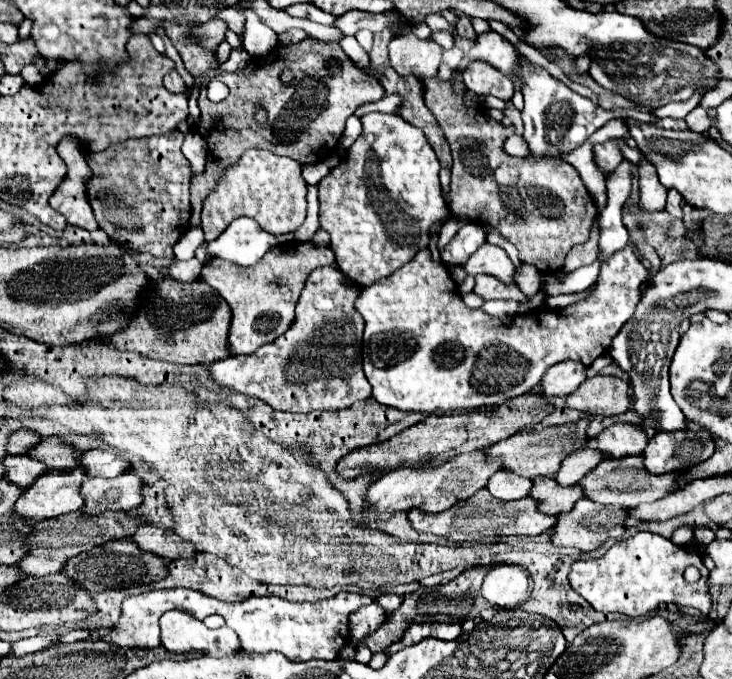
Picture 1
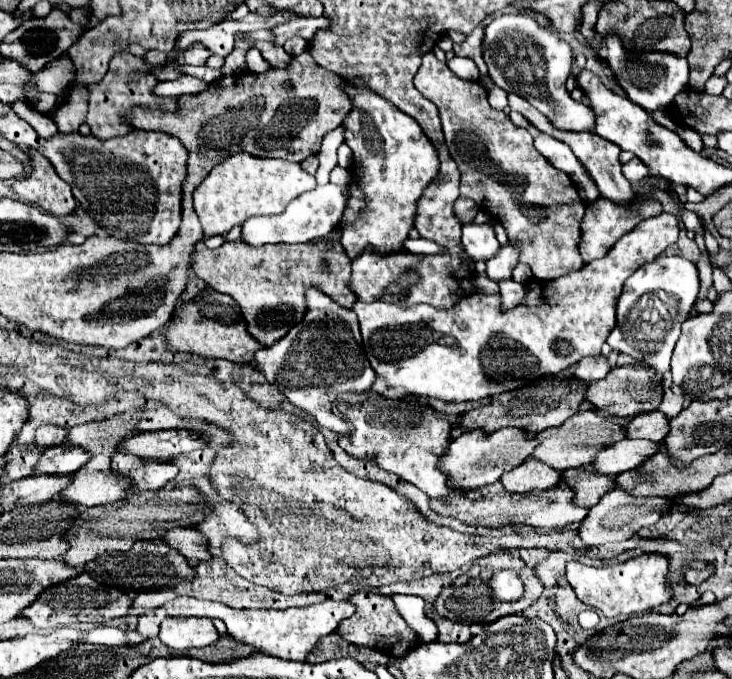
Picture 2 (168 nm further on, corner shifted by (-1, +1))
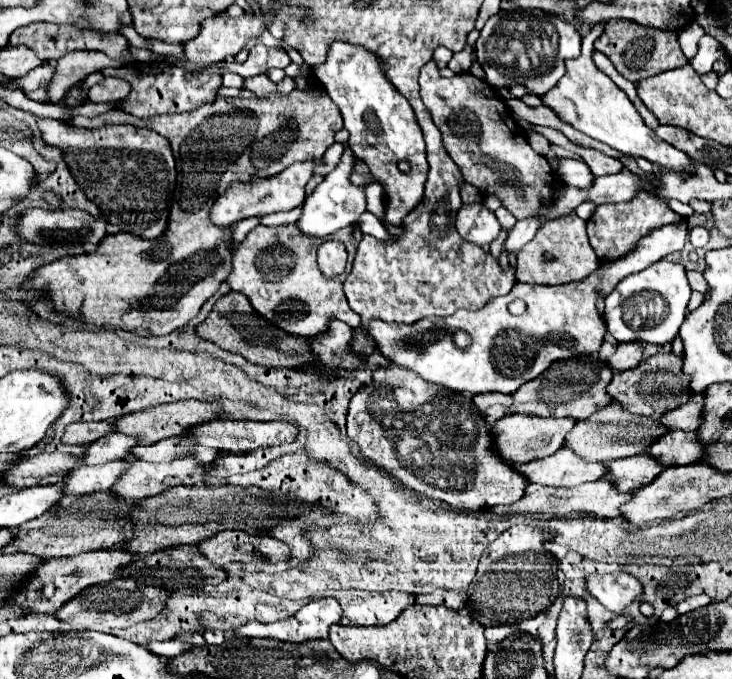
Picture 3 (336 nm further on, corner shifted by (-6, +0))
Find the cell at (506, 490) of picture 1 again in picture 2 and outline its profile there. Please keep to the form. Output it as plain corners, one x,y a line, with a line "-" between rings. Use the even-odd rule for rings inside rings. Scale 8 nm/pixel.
529,458
515,470
503,474
501,484
509,494
517,492
531,492
531,490
547,490
557,486
561,480
561,472

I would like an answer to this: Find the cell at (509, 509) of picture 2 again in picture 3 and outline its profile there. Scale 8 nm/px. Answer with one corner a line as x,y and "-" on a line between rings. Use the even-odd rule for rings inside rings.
600,479
594,483
582,483
572,489
548,489
548,493
560,493
558,501
552,501
556,517
568,517
574,511
578,513
596,513
598,517
610,519
620,517
620,507
632,499
632,491
622,493
612,487
608,479

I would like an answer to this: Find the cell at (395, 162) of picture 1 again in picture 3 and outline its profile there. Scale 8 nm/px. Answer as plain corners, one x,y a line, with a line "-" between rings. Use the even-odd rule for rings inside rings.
332,43
324,65
316,65
312,71
344,117
344,127
350,131
350,149
368,165
370,173
384,187
384,219
392,225
400,225
402,219
420,203
428,175
424,137
420,125
416,123
412,107
384,75
382,61
360,45
-
400,159
410,161
410,173
400,173

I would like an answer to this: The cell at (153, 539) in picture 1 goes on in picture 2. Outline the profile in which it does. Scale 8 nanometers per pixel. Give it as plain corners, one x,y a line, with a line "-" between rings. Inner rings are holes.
173,528
167,532
163,542
183,554
189,562
209,560
211,554
207,550
207,540
193,528

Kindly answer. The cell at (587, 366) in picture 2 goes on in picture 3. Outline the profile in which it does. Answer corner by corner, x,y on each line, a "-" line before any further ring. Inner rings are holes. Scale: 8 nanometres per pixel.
620,343
618,351
608,359
608,365
614,371
626,371
636,367
642,361
644,343

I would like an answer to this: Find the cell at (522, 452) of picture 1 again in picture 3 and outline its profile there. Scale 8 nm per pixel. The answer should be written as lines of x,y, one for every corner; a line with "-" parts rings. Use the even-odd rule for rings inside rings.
616,401
610,403
608,407
592,413
588,419
576,421
572,431
566,435
566,447
574,449
576,455
580,455
586,461
612,461
612,459
624,459
642,453
652,445
656,439
666,435
670,429
664,427
658,419
648,419
640,415
630,415
626,413

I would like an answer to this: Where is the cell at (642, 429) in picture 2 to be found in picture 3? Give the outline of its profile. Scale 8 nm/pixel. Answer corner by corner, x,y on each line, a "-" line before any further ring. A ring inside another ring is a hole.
686,403
674,411
664,413
660,421
668,425
672,431
678,431
678,429
696,431
702,425
702,411
704,411
702,403

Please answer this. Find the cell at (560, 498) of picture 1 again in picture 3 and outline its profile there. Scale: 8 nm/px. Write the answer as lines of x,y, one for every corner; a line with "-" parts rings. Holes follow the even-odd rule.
644,453
608,463
608,479
618,491
636,491
652,483
652,479
660,475
660,471
664,471
664,465

